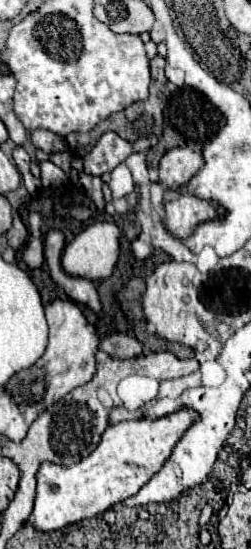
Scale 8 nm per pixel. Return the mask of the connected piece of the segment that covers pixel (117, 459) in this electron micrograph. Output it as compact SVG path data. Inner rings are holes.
M181 408L173 414L167 414L163 418L139 418L129 422L119 422L109 426L99 446L81 462L61 468L55 464L41 464L37 474L37 496L35 496L35 508L29 522L37 530L57 530L67 524L97 516L117 504L119 500L125 500L139 492L143 484L147 484L169 460L175 444L181 440L181 436L195 424L201 416L193 408Z

